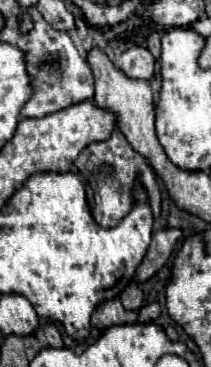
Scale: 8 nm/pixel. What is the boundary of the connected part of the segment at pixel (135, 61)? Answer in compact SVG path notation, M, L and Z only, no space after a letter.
M134 46L128 48L118 60L116 66L128 76L128 78L146 78L150 80L154 74L154 64L152 64L152 54L148 48Z

